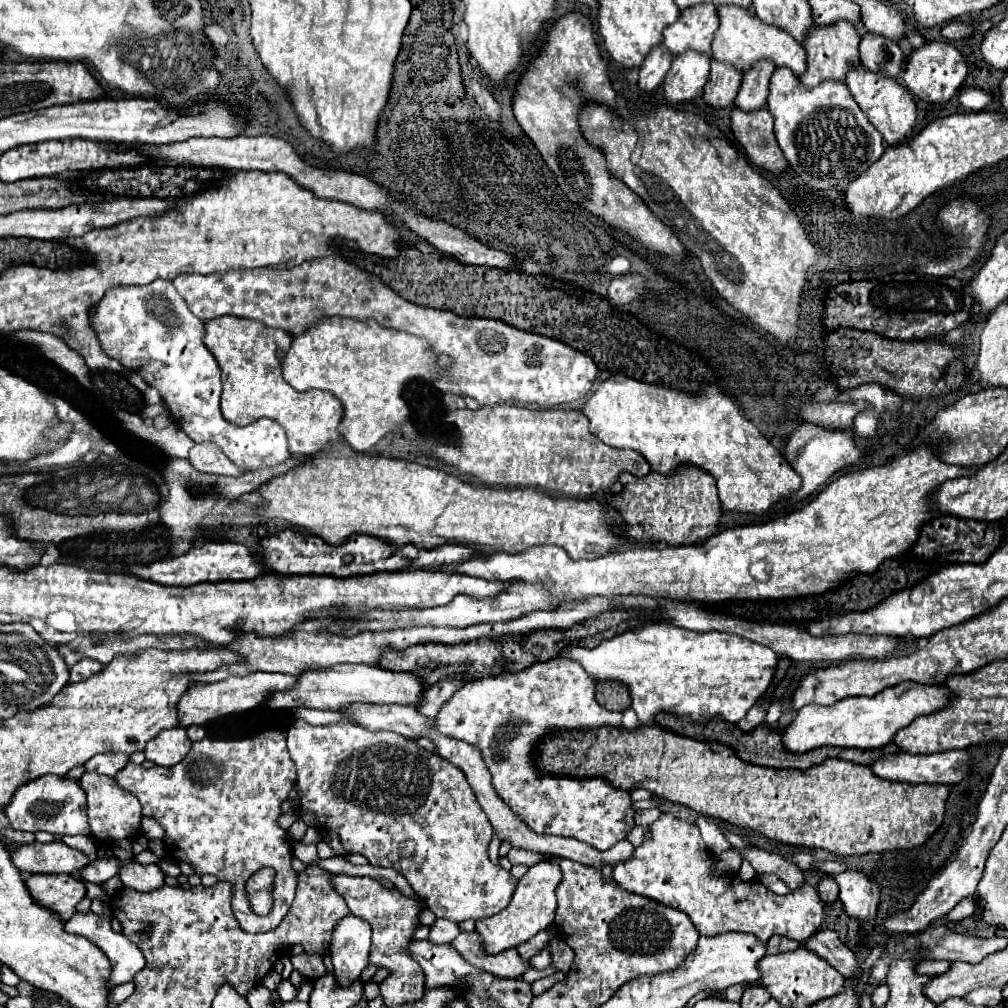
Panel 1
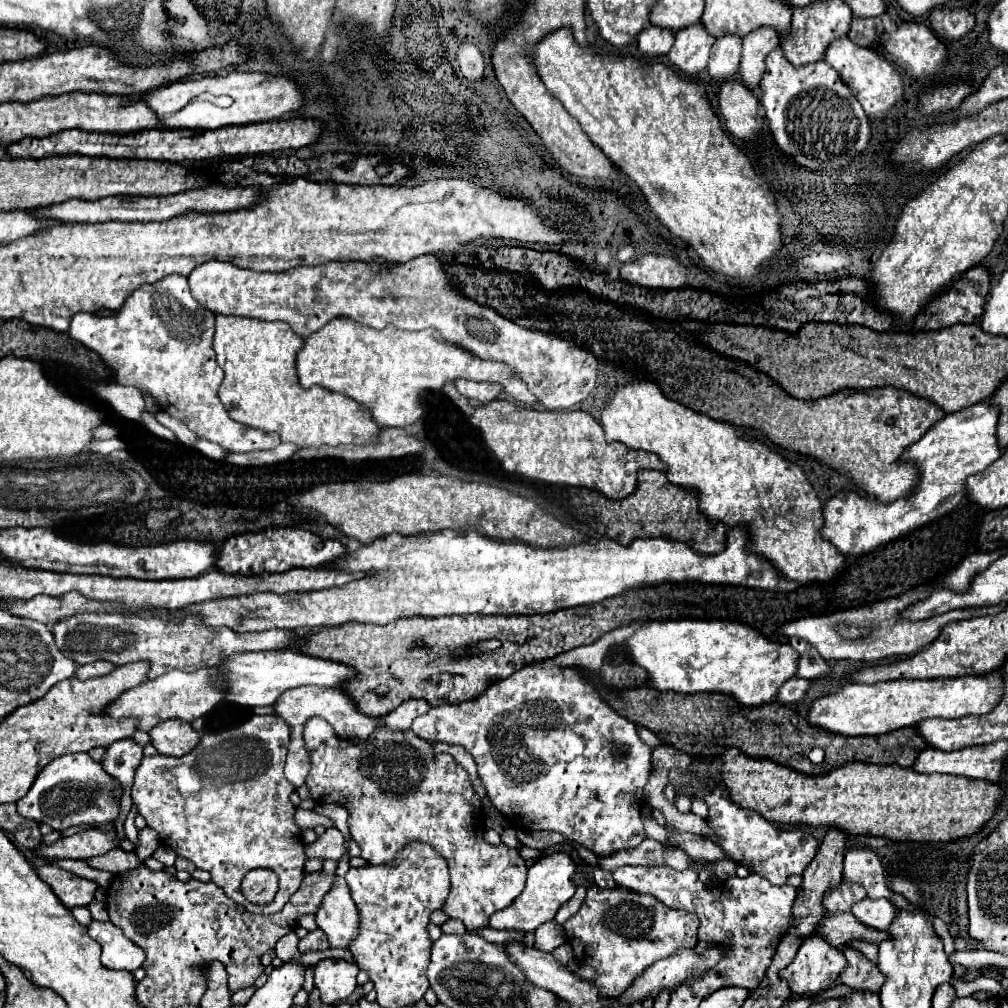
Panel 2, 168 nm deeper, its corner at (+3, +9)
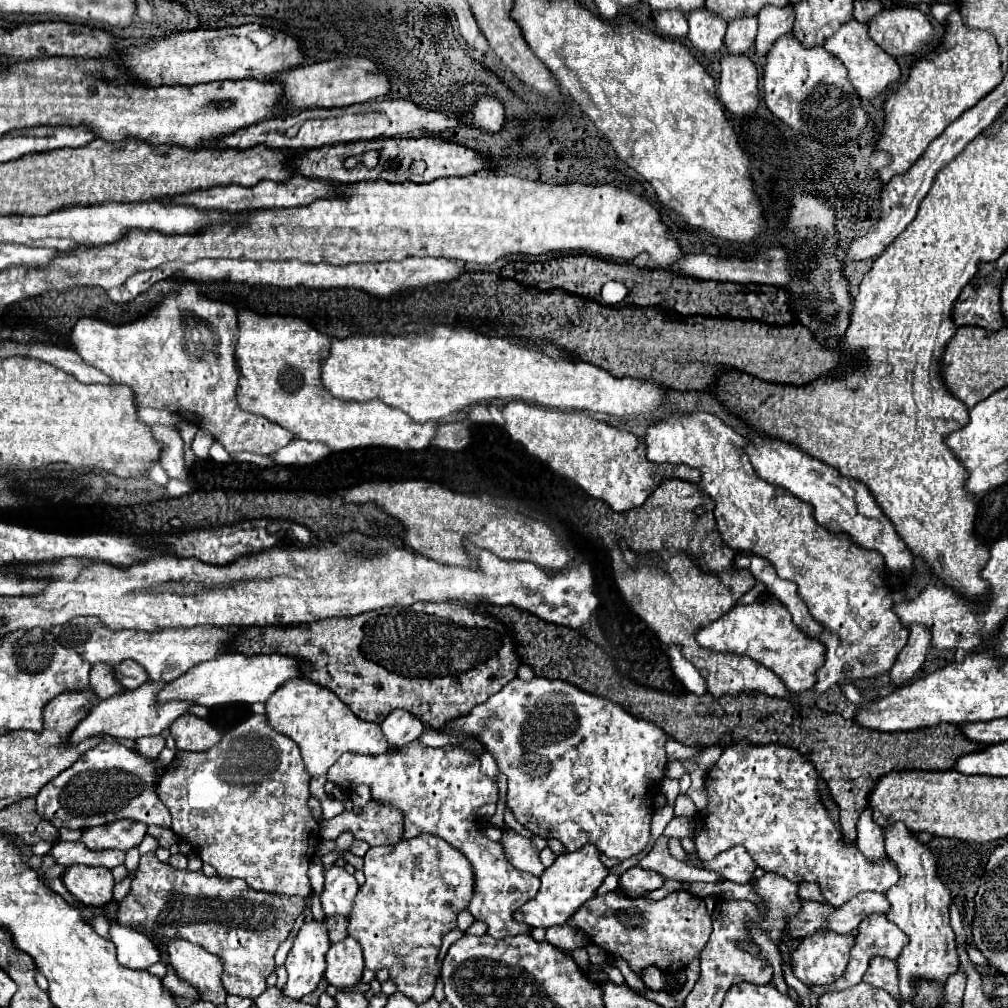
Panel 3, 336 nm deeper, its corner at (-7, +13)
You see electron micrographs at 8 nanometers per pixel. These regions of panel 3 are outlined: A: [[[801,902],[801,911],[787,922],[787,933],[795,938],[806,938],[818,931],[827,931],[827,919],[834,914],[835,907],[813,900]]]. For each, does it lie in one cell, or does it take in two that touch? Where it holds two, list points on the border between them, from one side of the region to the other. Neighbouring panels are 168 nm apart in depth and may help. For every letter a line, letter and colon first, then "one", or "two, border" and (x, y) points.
A: one

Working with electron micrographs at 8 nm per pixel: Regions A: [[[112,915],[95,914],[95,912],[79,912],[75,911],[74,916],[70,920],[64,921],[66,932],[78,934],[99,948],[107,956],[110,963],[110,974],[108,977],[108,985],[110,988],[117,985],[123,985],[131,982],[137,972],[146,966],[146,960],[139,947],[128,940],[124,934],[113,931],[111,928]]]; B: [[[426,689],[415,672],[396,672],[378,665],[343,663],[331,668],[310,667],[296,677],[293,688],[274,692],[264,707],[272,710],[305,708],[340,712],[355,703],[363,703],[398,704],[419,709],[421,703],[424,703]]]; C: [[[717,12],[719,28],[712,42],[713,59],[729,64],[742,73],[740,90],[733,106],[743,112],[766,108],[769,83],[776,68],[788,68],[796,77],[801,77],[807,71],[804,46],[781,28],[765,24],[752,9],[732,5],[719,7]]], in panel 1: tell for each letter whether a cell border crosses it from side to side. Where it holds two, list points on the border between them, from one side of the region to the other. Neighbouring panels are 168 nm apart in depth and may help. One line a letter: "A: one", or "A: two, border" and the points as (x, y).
A: one
B: one
C: two, border (776, 67), (769, 60), (762, 60), (742, 73)

